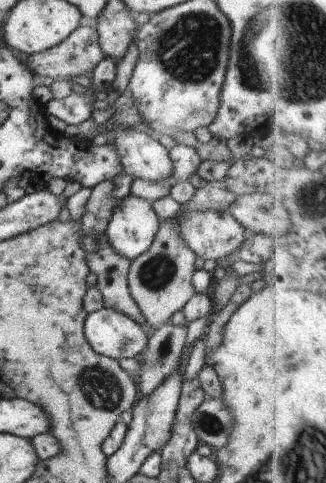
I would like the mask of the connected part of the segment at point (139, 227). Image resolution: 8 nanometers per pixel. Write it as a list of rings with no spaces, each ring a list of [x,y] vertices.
[[[135,195],[123,196],[113,207],[105,235],[111,249],[132,262],[149,247],[159,221],[151,202]]]

